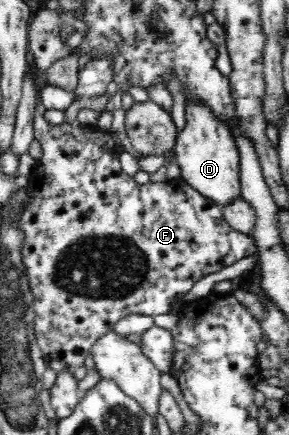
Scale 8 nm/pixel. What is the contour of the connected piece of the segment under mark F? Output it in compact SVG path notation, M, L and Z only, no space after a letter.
M36 110L32 119L33 139L35 139L35 142L39 142L42 156L37 160L33 174L28 177L26 195L29 202L24 206L20 215L21 220L18 222L19 232L23 233L23 248L19 248L19 255L21 255L21 261L23 261L23 268L27 269L27 281L30 282L31 293L34 294L36 302L33 305L34 332L39 348L42 349L47 361L61 360L72 369L83 366L85 357L89 354L89 351L92 351L89 349L93 348L94 342L100 336L111 331L115 321L130 314L143 314L152 317L157 314L167 314L169 305L175 301L182 302L183 296L191 290L199 278L203 278L211 272L219 272L242 258L256 254L257 248L254 238L231 229L231 226L225 221L223 207L215 204L213 200L209 200L190 186L187 186L189 200L185 200L185 194L183 194L181 186L169 186L169 182L149 182L139 185L135 183L133 176L123 173L121 163L119 163L121 149L115 144L115 137L111 134L111 131L103 132L87 126L73 127L66 123L60 125L49 123Z

